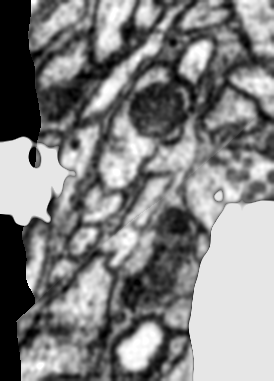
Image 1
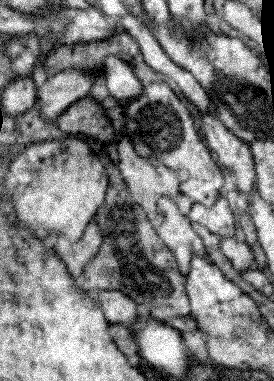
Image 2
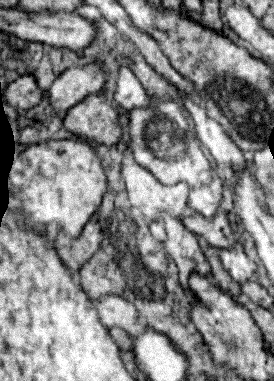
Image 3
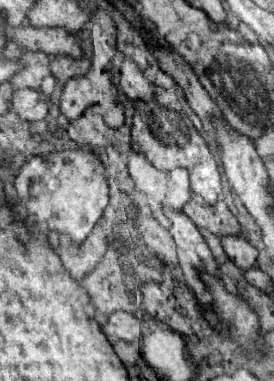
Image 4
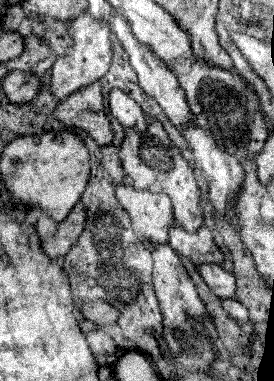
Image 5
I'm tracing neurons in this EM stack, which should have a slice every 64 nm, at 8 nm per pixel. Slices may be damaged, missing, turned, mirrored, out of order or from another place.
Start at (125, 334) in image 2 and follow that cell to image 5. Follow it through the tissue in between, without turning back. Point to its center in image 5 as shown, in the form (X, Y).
(104, 349)

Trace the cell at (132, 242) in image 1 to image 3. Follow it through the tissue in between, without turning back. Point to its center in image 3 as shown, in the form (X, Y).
(182, 245)

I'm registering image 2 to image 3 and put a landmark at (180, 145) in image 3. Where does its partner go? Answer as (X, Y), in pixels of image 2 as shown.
(180, 137)

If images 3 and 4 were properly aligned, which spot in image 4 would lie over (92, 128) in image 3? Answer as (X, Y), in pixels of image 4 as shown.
(93, 143)

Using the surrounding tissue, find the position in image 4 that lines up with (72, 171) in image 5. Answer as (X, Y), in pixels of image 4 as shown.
(93, 183)

